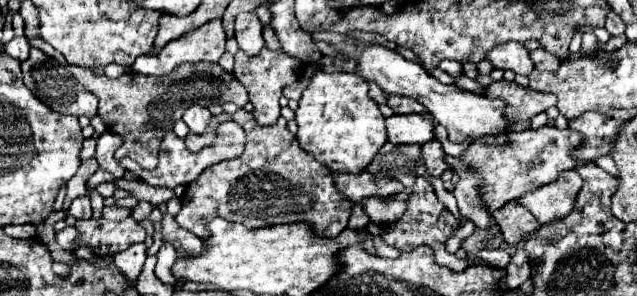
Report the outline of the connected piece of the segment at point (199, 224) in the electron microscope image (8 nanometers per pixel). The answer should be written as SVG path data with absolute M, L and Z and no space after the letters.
M242 109L236 111L234 115L230 115L228 119L236 121L238 125L244 125L244 129L246 129L248 141L244 147L244 155L240 155L238 159L228 159L228 161L220 161L220 163L212 165L198 177L198 181L192 181L182 195L182 209L176 215L176 223L180 227L192 231L200 239L206 239L206 223L210 223L214 217L238 221L238 223L244 223L246 227L270 227L276 223L302 221L302 223L312 225L314 233L318 233L322 237L338 237L348 223L352 201L346 201L336 191L332 171L326 165L322 165L320 161L316 161L312 155L308 155L306 151L300 149L296 137L286 127L286 119L280 117L274 125L262 127L262 129L254 129L260 125L250 117L250 113L246 113Z

